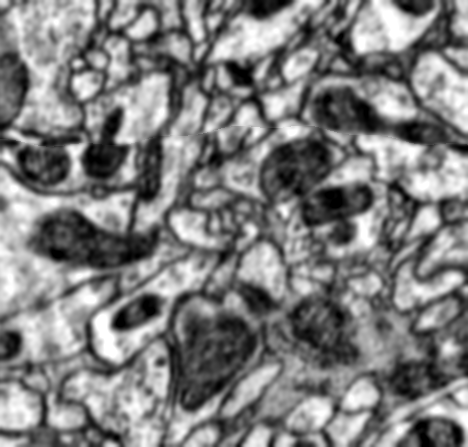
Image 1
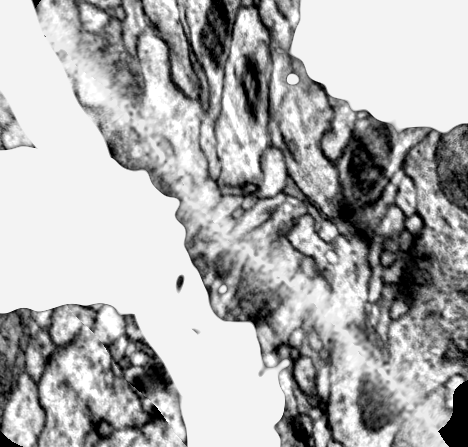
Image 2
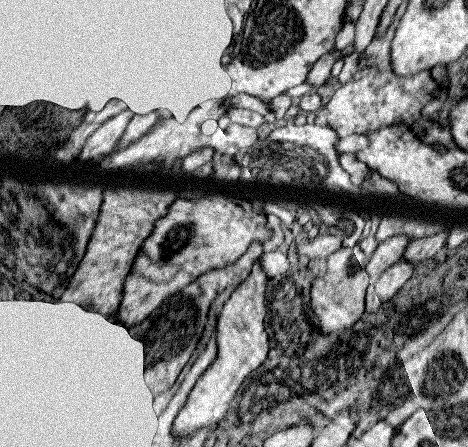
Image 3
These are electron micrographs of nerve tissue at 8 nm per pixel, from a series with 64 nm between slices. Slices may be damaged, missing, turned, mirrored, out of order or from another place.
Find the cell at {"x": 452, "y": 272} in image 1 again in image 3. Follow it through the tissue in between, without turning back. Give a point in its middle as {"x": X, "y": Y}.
{"x": 389, "y": 253}

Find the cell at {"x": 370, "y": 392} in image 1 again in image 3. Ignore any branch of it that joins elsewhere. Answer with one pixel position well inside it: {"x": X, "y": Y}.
{"x": 333, "y": 438}

